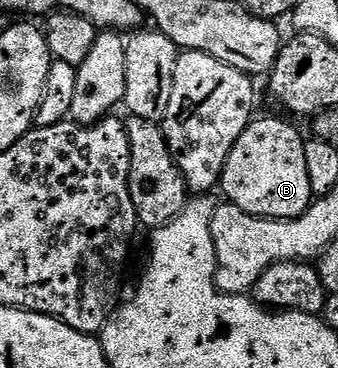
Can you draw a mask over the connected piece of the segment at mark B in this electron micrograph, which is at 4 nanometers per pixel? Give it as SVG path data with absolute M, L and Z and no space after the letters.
M253 119L248 129L234 142L234 150L230 150L230 158L226 158L224 173L219 187L224 188L223 199L227 203L238 206L246 214L261 216L267 220L293 220L304 213L313 202L310 190L310 174L306 174L305 137L292 124L284 120Z

